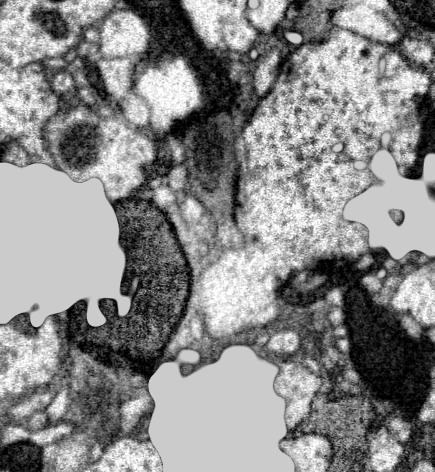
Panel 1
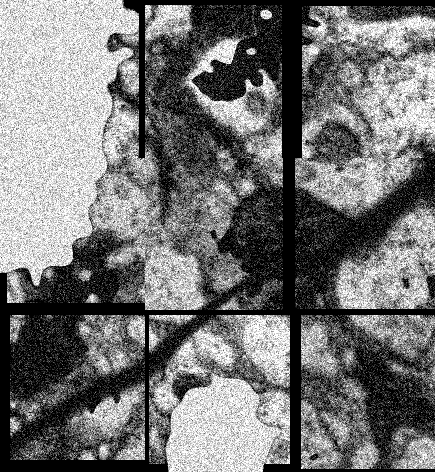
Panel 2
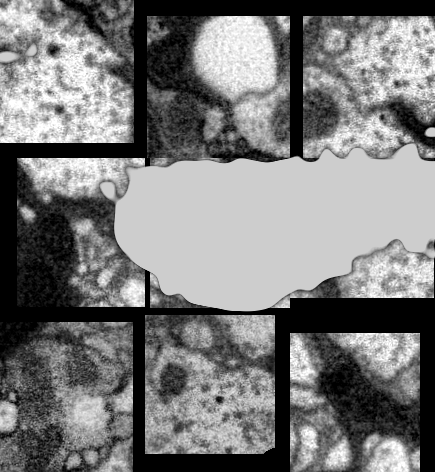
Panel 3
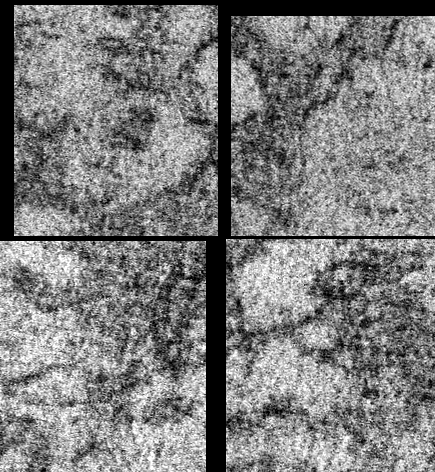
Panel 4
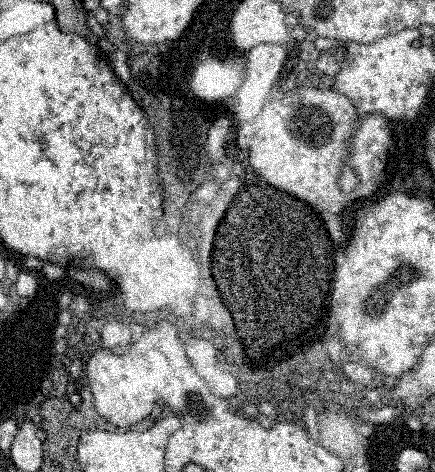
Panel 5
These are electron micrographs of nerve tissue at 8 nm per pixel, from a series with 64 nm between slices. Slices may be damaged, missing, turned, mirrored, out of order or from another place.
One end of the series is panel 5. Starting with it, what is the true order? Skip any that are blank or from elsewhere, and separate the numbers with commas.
5, 1, 4, 2, 3

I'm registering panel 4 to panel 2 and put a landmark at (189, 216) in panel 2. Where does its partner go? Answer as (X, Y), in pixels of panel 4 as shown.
(265, 230)

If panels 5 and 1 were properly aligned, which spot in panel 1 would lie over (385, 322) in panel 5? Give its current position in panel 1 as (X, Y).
(18, 347)

